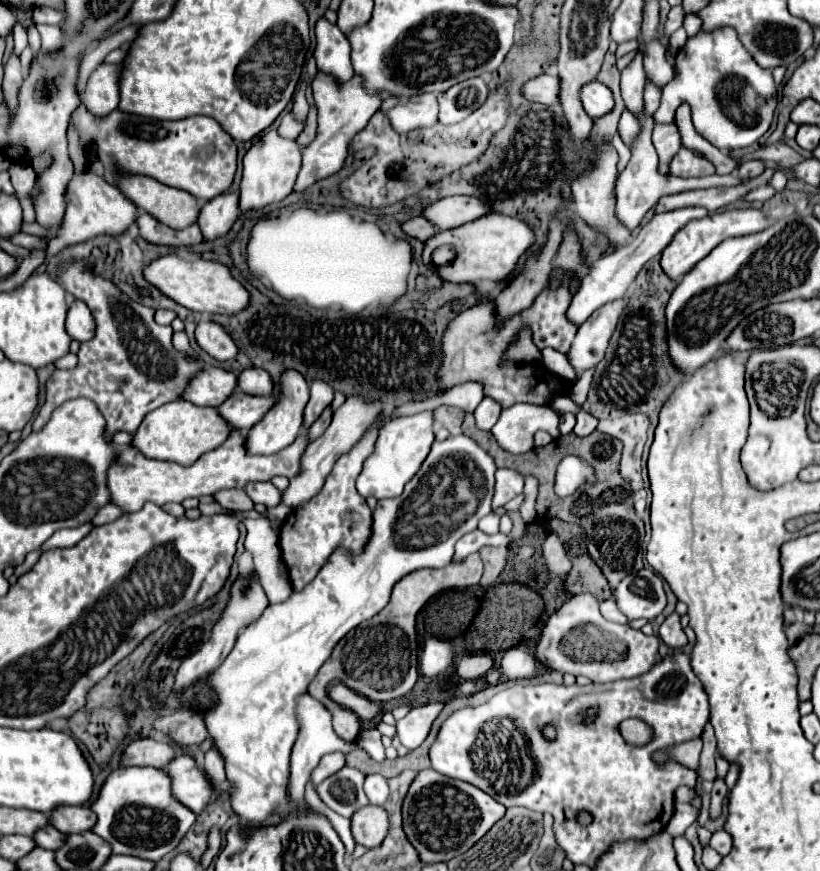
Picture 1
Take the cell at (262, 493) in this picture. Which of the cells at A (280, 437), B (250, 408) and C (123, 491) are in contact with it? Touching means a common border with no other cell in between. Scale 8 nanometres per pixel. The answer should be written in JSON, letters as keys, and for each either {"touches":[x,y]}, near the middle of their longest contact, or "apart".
{"A":"apart","B":"apart","C":{"touches":[257,482]}}

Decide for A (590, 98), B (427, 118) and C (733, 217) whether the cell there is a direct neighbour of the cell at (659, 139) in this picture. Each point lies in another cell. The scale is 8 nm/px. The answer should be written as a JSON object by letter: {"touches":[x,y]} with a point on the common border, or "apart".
{"A":"apart","B":"apart","C":"apart"}

